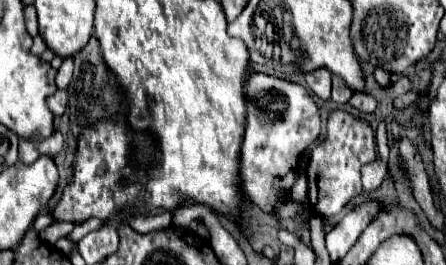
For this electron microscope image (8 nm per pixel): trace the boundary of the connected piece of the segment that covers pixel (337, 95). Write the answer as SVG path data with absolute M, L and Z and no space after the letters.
M332 75L332 91L331 99L336 103L348 103L348 99L352 97L352 91L344 85L342 79L338 79L337 75Z

